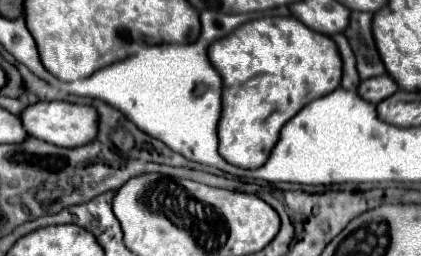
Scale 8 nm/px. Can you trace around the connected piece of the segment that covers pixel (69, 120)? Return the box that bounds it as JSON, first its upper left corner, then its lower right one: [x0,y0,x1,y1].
[20,102,96,148]

